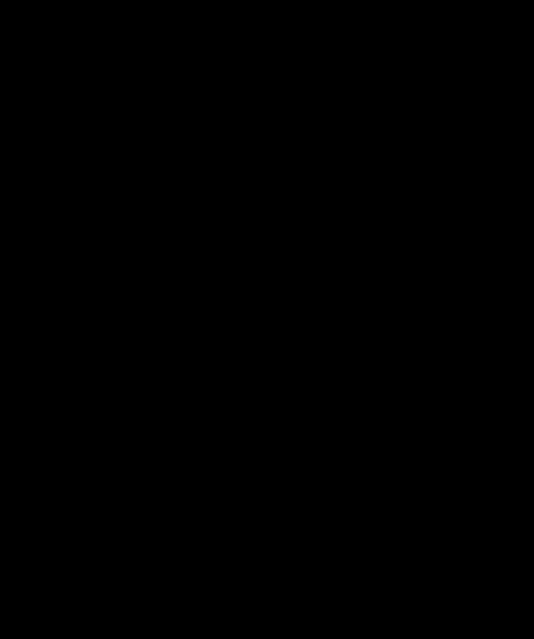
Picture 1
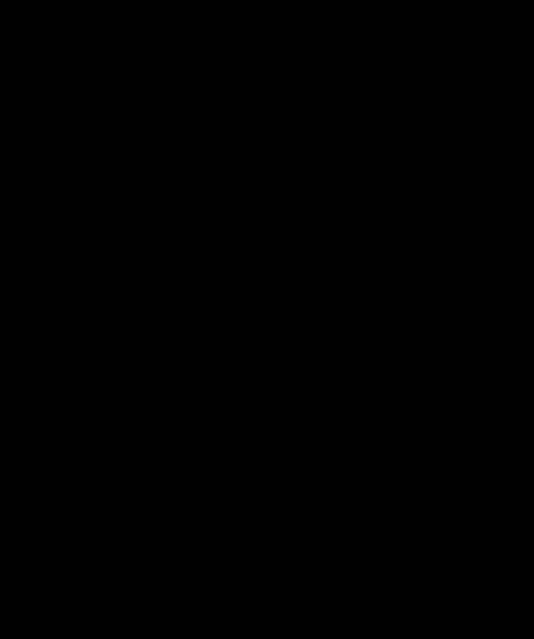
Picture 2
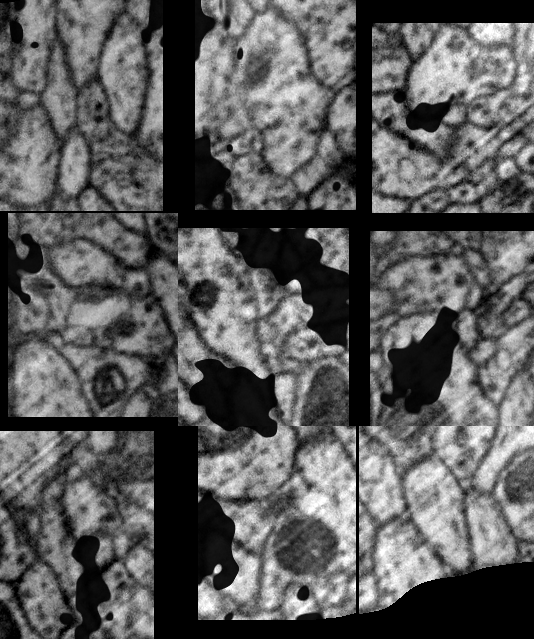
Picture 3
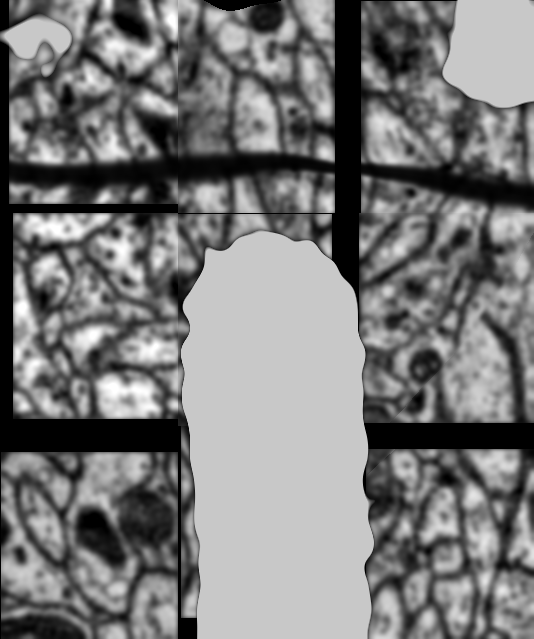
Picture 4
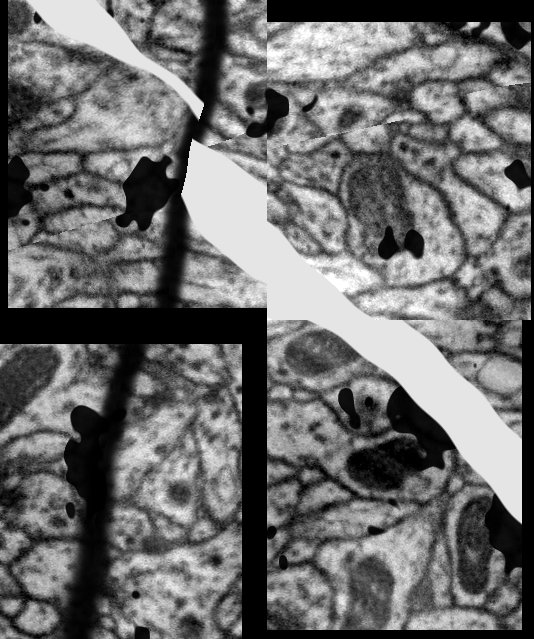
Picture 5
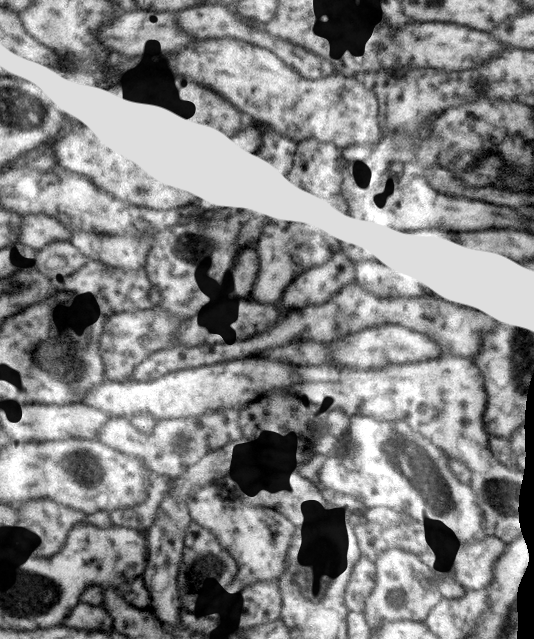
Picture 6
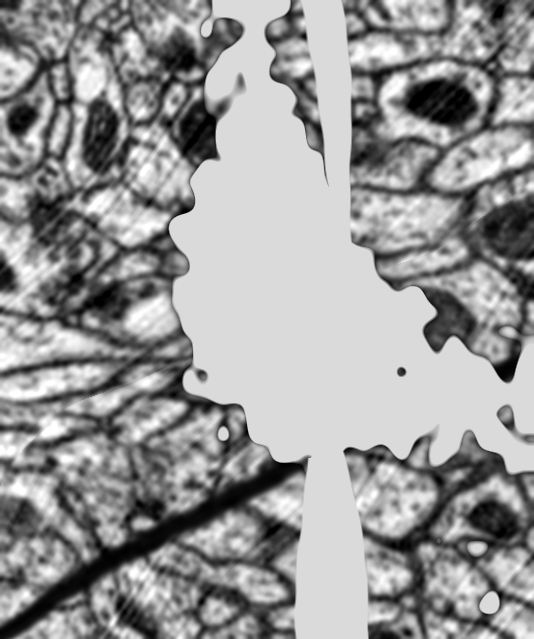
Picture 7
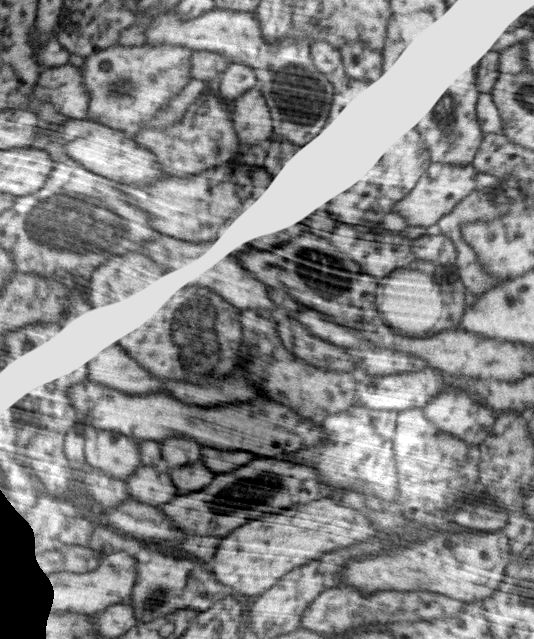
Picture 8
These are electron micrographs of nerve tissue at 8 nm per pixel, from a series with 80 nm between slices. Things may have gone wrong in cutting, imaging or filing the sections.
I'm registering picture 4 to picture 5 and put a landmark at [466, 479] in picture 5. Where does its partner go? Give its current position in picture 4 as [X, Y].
[96, 622]

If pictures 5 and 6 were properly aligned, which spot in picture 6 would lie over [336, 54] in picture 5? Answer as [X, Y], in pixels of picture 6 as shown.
[128, 183]

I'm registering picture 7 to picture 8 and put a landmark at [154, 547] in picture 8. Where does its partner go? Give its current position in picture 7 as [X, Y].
[494, 469]

